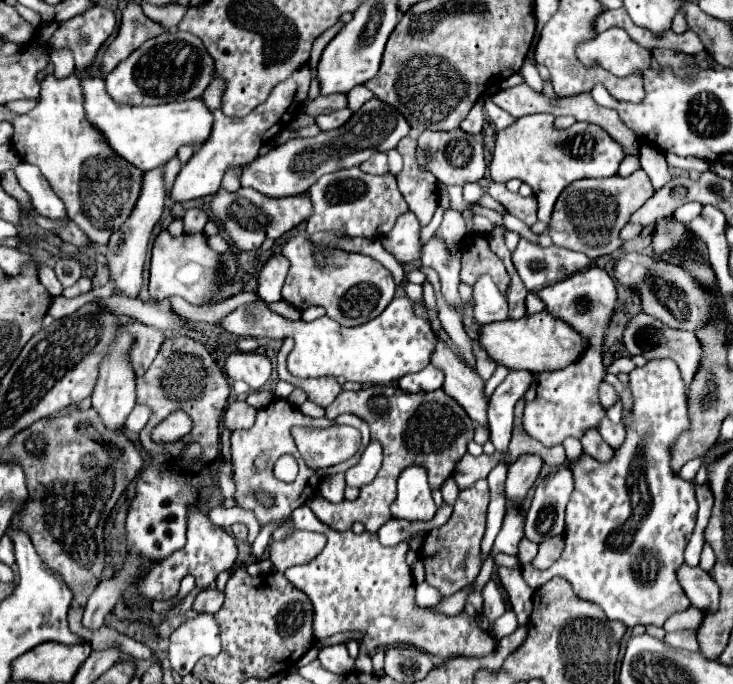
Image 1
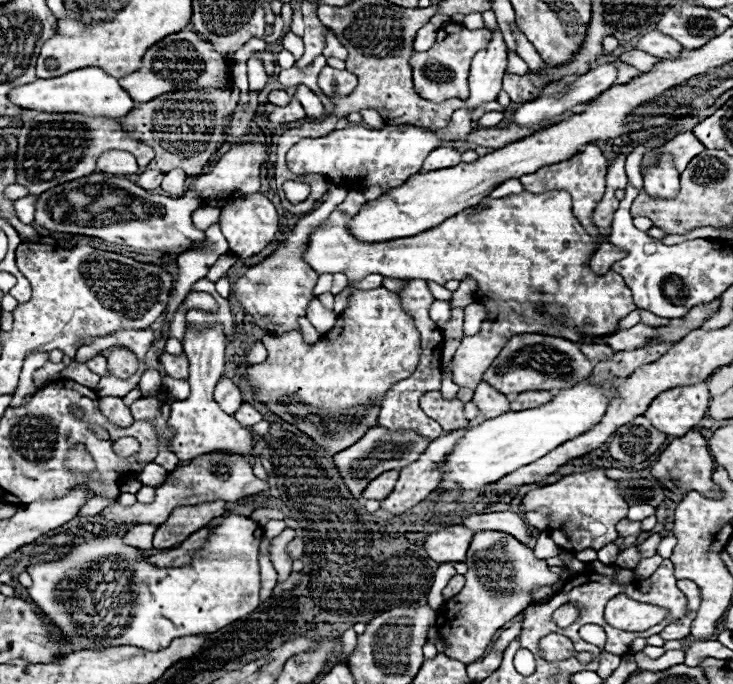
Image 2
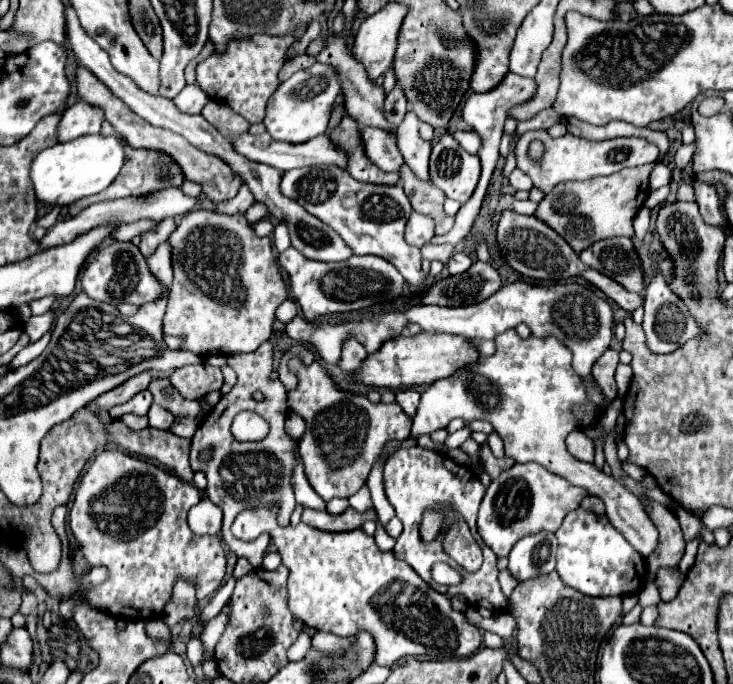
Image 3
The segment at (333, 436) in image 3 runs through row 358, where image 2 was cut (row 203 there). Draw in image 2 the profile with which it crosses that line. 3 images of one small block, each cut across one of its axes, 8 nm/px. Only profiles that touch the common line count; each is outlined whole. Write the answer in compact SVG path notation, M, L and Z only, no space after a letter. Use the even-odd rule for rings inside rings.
M290 180L290 182L284 184L284 192L286 192L286 198L292 204L300 204L300 202L304 202L310 196L310 186L302 184L302 182L292 182Z

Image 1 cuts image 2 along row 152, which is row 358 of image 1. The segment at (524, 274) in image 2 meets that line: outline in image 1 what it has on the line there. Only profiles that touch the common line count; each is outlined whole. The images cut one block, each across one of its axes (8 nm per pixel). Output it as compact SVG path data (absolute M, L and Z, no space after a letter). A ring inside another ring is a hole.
M622 356L622 358L614 360L606 370L612 374L618 374L618 372L632 372L632 368L634 368L634 362L628 356Z

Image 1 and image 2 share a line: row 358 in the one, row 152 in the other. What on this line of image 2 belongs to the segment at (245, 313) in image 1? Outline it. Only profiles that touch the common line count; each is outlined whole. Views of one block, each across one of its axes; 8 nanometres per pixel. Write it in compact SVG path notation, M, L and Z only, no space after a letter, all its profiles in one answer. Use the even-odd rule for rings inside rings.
M410 124L386 126L384 130L370 130L364 126L352 126L344 130L334 130L322 138L304 138L294 144L286 154L286 164L292 174L324 174L334 184L348 190L366 190L374 184L386 190L404 184L412 174L422 170L424 156L438 148L442 140L432 130L422 130Z

